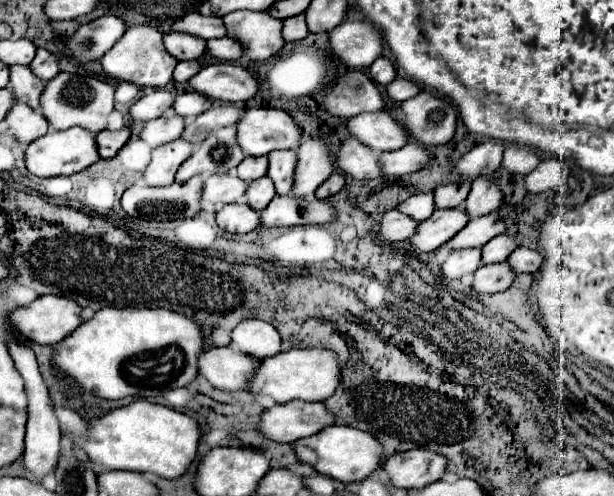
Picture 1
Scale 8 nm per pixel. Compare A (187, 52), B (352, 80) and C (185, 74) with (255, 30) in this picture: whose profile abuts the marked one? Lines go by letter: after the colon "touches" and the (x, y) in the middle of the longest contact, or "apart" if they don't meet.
A: apart
B: apart
C: apart

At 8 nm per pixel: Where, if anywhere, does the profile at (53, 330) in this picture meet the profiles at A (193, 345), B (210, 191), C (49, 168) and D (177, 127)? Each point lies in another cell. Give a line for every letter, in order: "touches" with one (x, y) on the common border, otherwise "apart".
A: touches (70, 333)
B: apart
C: apart
D: apart

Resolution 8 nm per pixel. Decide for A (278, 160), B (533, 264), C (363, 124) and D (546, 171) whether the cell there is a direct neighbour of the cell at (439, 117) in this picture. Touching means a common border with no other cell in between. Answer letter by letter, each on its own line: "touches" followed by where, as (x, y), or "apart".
A: apart
B: apart
C: touches (407, 129)
D: apart

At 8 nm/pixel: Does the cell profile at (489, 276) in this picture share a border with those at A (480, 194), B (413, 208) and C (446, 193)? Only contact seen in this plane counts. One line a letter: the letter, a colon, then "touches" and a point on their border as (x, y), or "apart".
A: apart
B: apart
C: apart

